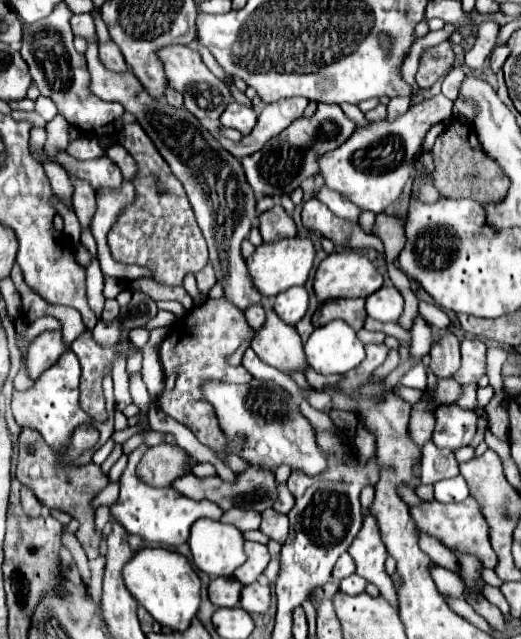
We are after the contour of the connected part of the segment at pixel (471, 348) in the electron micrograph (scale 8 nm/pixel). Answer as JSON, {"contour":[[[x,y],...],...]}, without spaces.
{"contour":[[[464,339],[462,341],[462,365],[452,375],[460,385],[476,383],[484,375],[486,367],[486,345],[480,339]]]}

